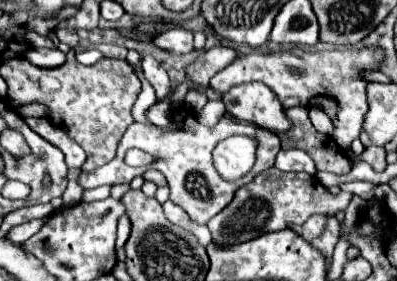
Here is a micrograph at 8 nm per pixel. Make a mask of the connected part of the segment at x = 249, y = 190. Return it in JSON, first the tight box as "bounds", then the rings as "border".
{"bounds":[209,166,351,246],"border":[[[275,166],[257,174],[253,182],[239,188],[235,200],[219,212],[219,216],[209,220],[209,230],[213,244],[217,246],[235,246],[247,240],[253,240],[261,234],[277,232],[287,228],[287,224],[303,224],[311,214],[337,214],[347,208],[351,194],[339,192],[337,196],[329,194],[327,188],[313,178],[311,174],[283,174]]]}

